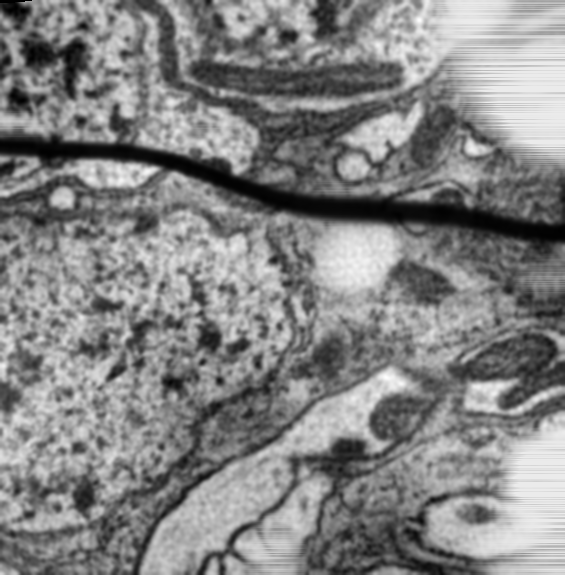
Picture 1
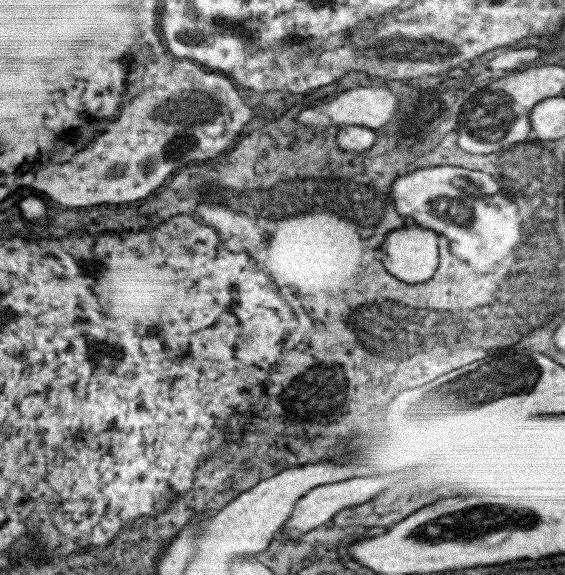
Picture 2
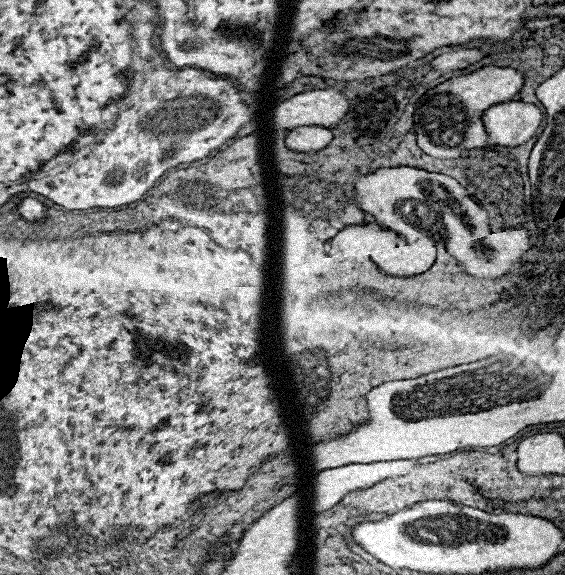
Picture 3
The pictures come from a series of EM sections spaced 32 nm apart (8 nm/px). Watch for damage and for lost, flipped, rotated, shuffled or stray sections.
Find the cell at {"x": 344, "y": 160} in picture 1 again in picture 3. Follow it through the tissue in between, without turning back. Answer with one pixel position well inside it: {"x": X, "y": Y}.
{"x": 305, "y": 139}

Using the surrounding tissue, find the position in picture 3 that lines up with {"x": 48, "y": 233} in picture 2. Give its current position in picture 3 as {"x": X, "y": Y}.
{"x": 50, "y": 233}

